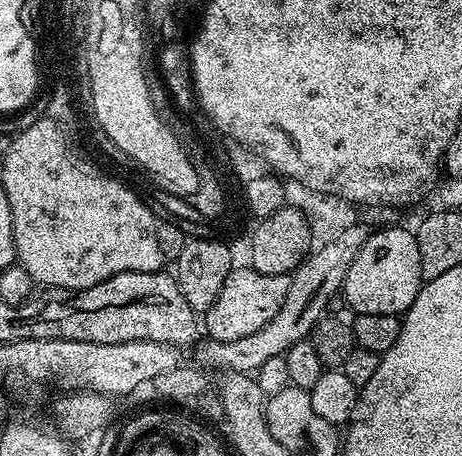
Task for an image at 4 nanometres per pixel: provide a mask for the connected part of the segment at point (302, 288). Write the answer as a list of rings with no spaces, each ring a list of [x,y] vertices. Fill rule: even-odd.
[[[354,223],[340,233],[335,233],[332,241],[325,242],[317,251],[315,249],[290,274],[289,295],[285,295],[285,303],[281,303],[281,311],[277,311],[277,315],[273,315],[273,319],[269,319],[269,323],[265,323],[261,331],[253,331],[253,335],[245,335],[245,339],[232,341],[203,339],[194,346],[193,352],[204,361],[202,362],[204,366],[213,365],[223,368],[223,371],[248,375],[254,374],[274,356],[284,356],[289,351],[289,347],[293,347],[293,343],[306,341],[312,336],[312,330],[320,321],[327,300],[334,293],[338,294],[342,290],[349,267],[353,259],[357,259],[357,251],[361,251],[368,236],[369,229],[360,223]]]

